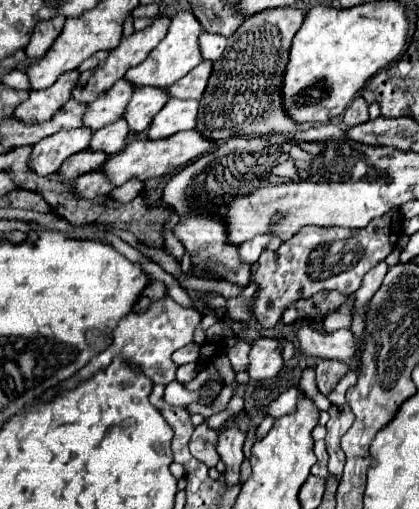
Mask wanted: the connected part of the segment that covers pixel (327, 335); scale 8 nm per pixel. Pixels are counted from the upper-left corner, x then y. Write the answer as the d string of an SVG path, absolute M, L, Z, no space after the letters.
M303 324L297 330L297 338L301 344L301 354L305 356L335 358L347 362L349 366L357 366L357 362L351 362L351 356L355 354L355 338L351 330L323 332L311 324Z

